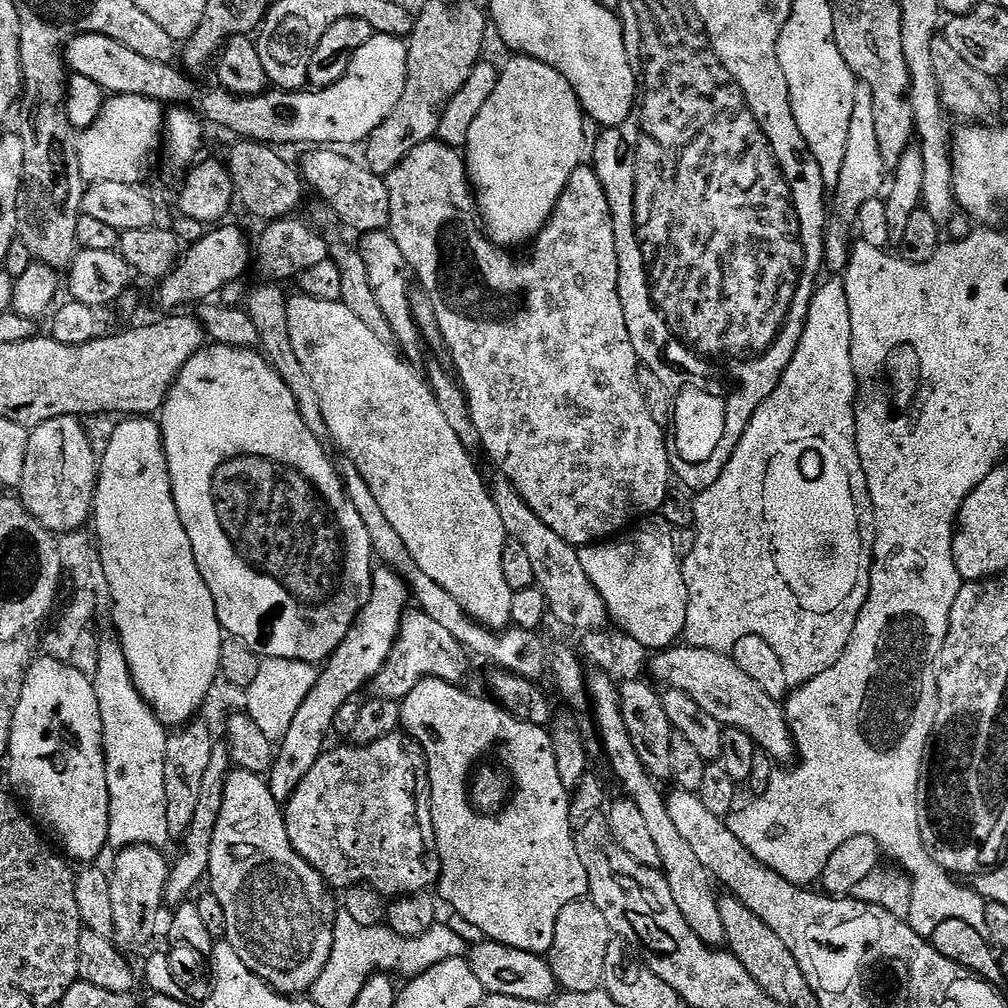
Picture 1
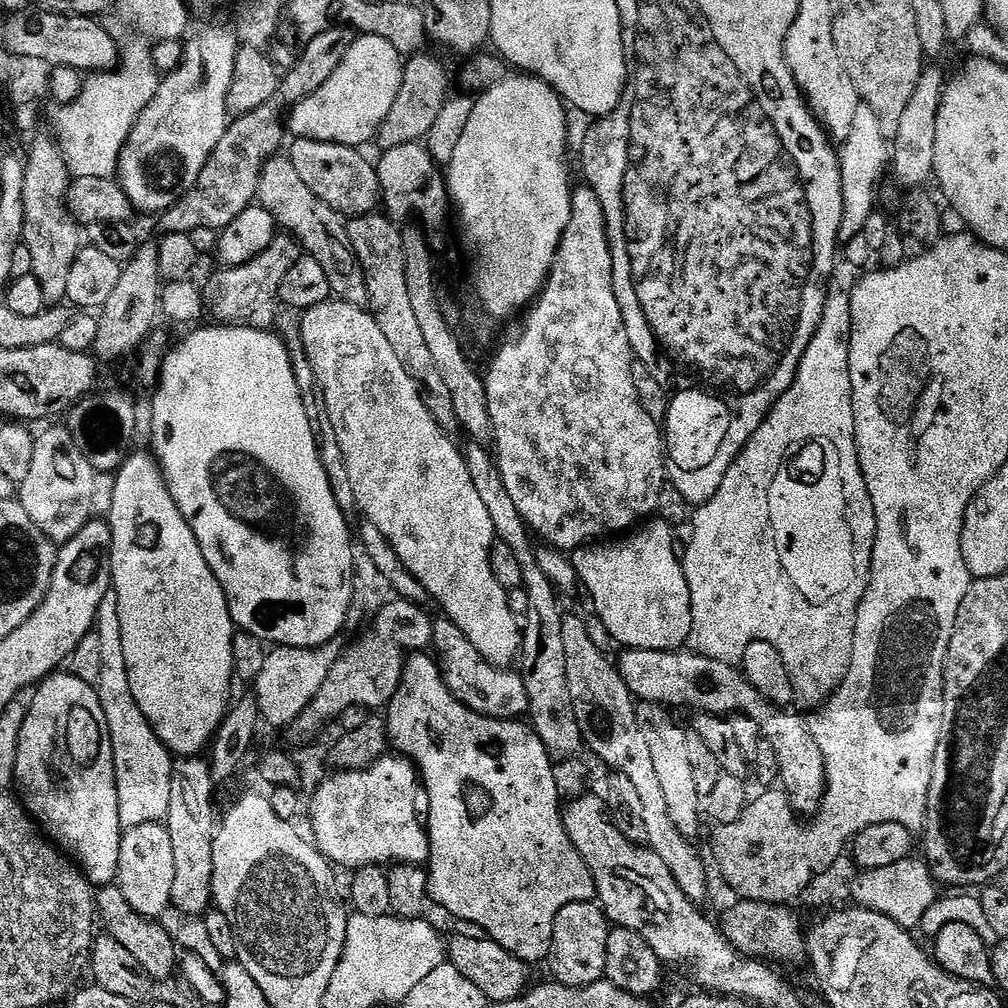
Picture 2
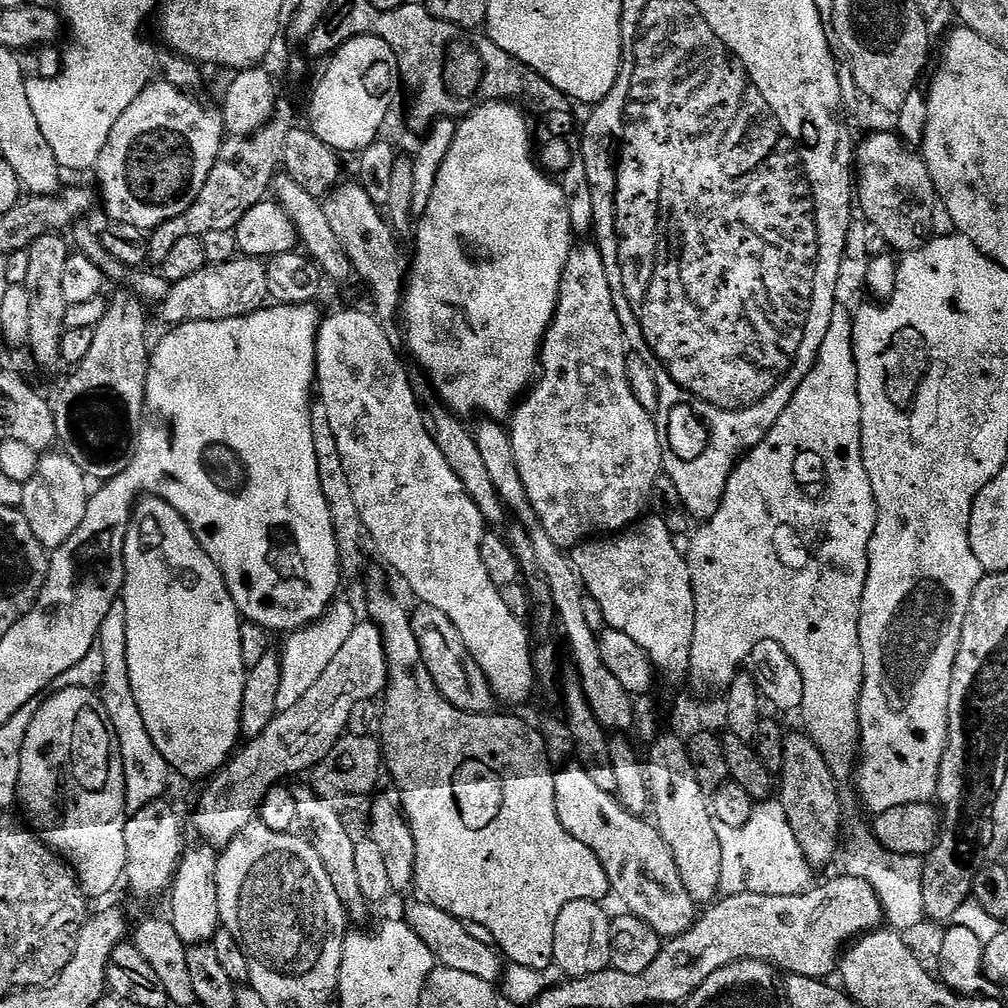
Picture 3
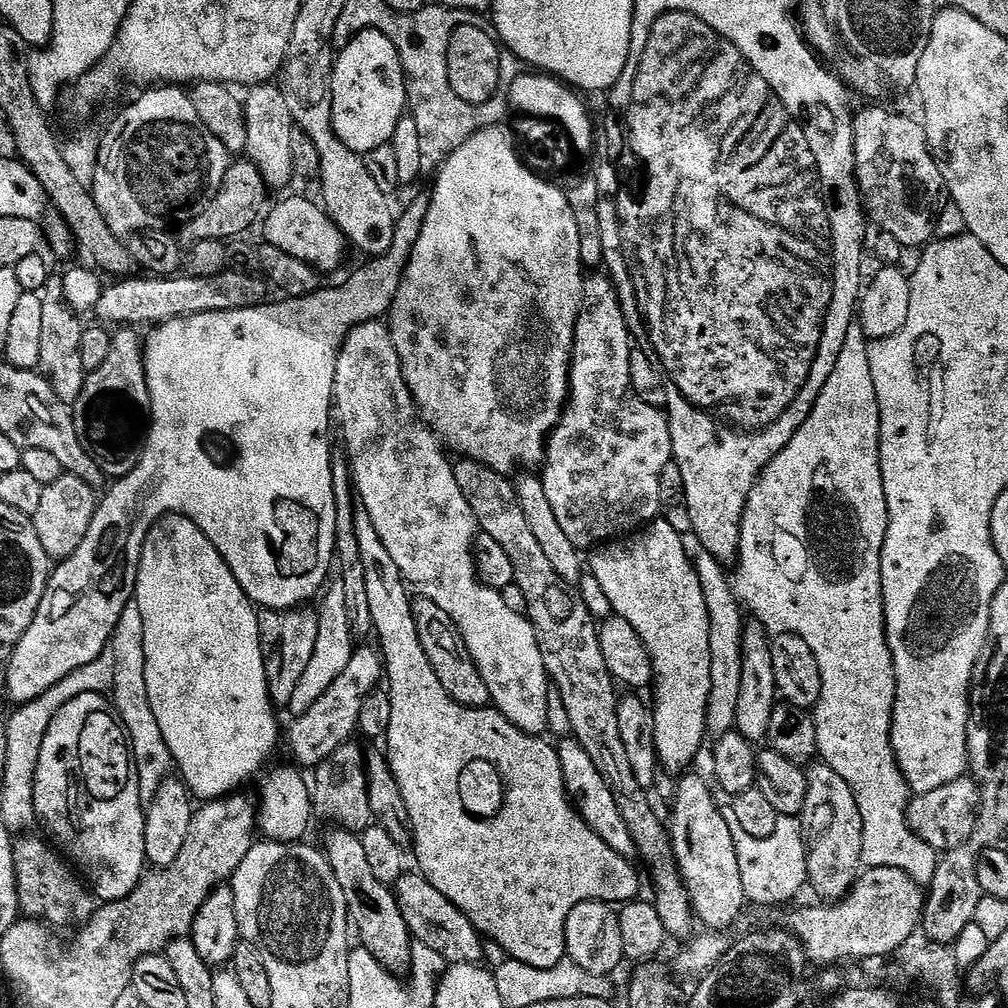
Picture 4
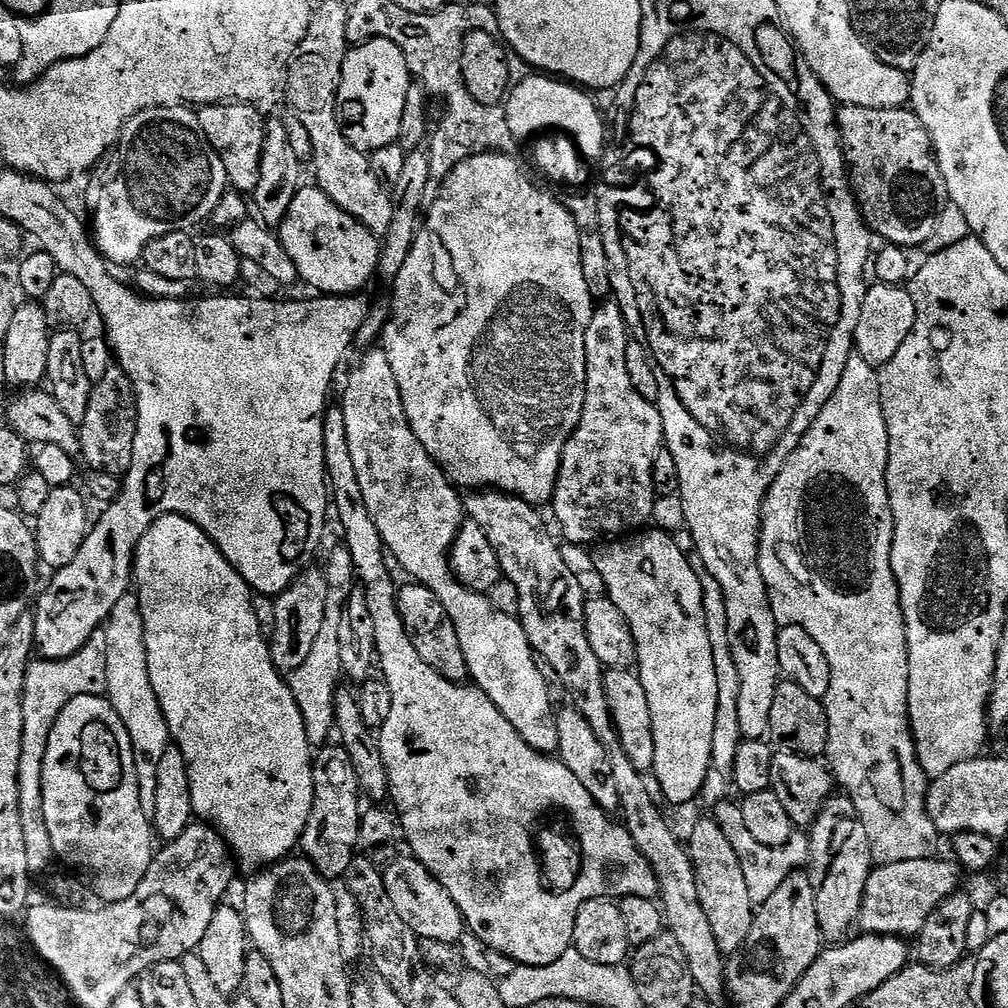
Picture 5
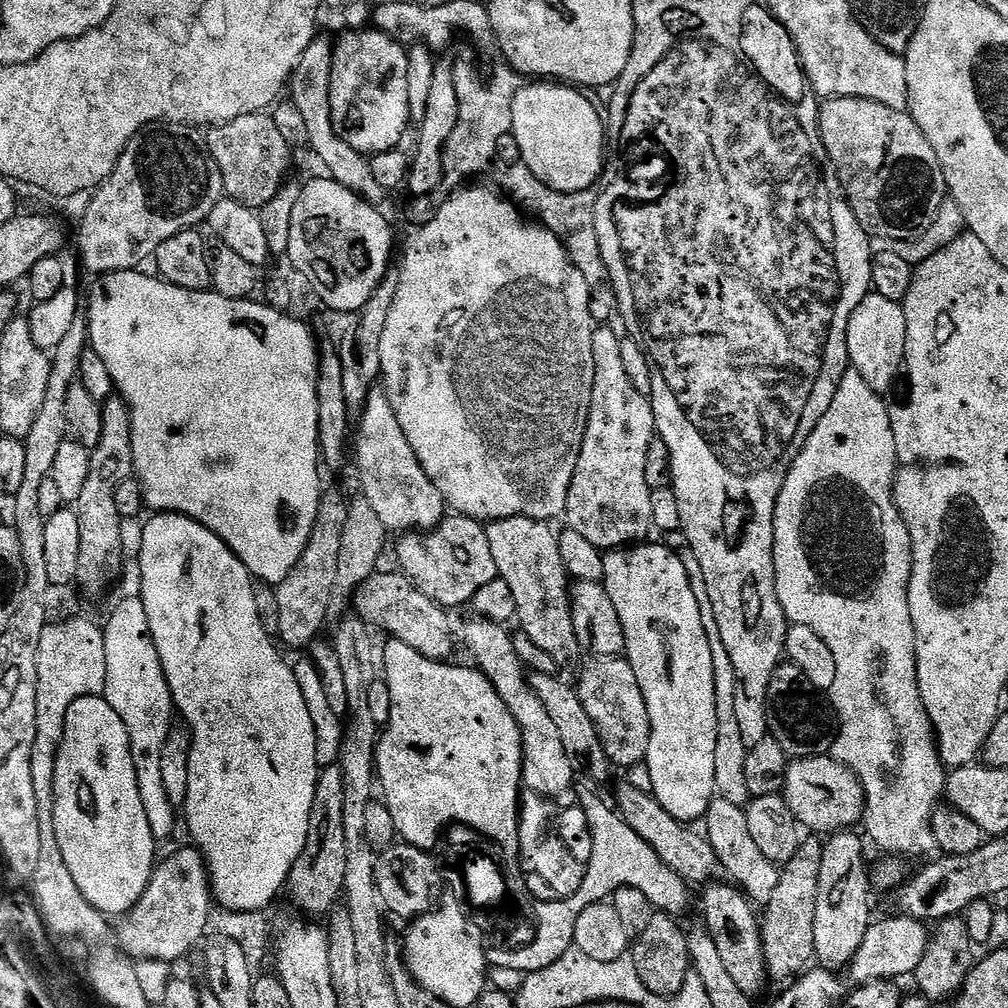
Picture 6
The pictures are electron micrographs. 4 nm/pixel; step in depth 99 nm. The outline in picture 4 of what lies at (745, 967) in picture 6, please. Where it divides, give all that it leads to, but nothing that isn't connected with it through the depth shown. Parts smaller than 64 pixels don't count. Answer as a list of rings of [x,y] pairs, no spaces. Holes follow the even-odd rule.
[[[708,792],[680,796],[672,804],[672,824],[670,820],[672,849],[692,903],[695,919],[711,931],[728,929],[727,927],[739,918],[743,906],[746,906],[734,838],[722,818],[720,807],[719,803],[712,801]]]

